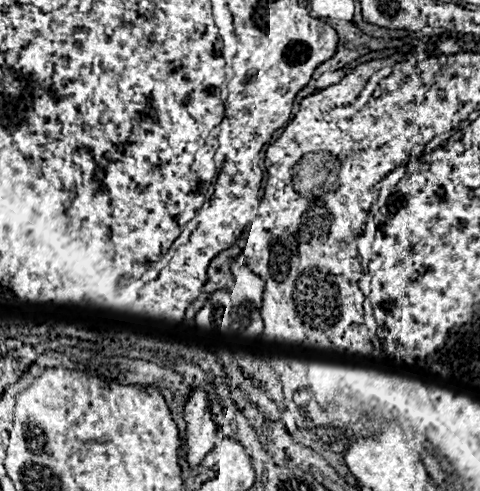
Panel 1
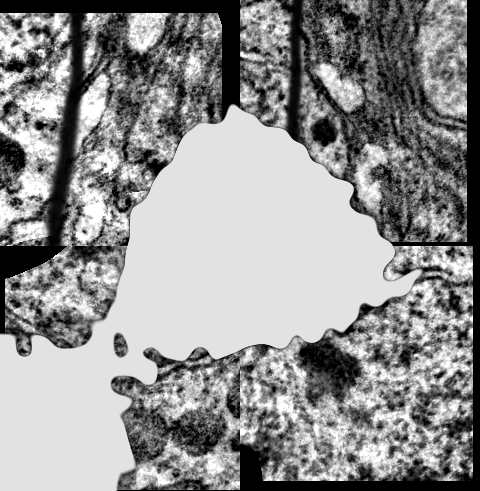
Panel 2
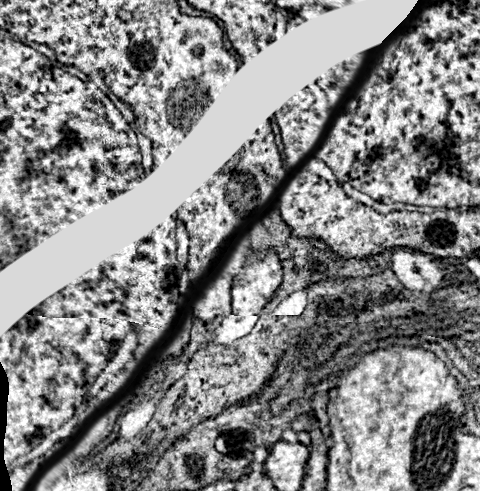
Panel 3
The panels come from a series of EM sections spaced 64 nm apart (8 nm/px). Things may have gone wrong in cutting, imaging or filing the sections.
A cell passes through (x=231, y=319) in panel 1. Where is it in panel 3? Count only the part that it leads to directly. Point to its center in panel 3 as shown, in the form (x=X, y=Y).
(x=262, y=272)

